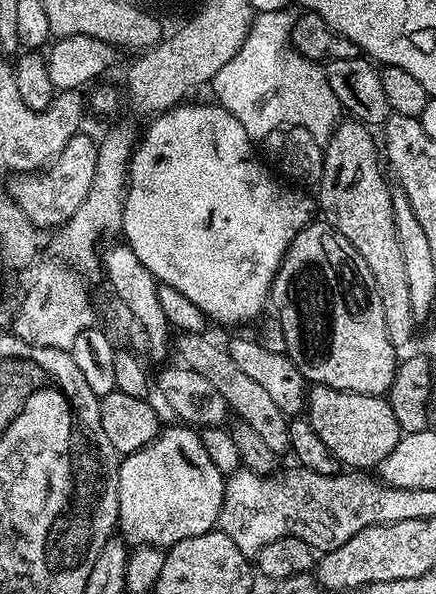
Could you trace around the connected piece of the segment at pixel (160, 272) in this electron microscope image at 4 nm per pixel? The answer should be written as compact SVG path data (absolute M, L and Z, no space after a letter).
M179 104L173 110L167 110L157 115L151 121L154 123L137 139L130 155L130 173L126 187L126 203L122 209L121 233L126 234L125 245L130 246L132 252L136 252L136 256L140 256L140 264L144 264L144 268L148 268L148 272L152 272L152 276L158 279L161 285L171 286L184 292L184 296L188 296L188 300L192 300L192 304L196 304L196 308L200 308L206 313L207 319L211 323L223 322L226 326L234 326L237 322L250 322L262 309L267 309L270 285L274 282L278 265L282 263L284 252L292 244L295 236L315 217L316 202L311 195L309 198L308 195L301 194L298 191L301 189L283 184L267 169L250 134L244 132L244 124L240 124L240 120L236 120L236 116L232 116L232 112L228 112L220 104L213 104L214 106L186 105Z

